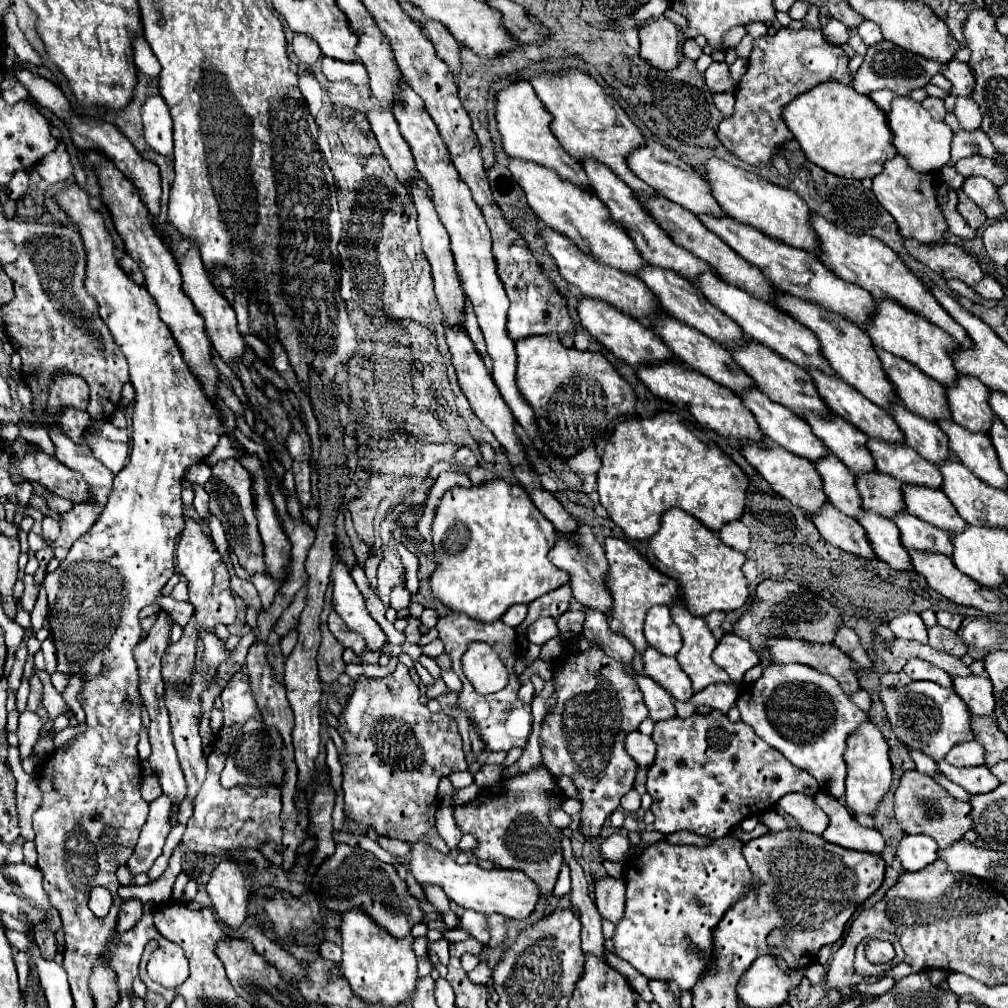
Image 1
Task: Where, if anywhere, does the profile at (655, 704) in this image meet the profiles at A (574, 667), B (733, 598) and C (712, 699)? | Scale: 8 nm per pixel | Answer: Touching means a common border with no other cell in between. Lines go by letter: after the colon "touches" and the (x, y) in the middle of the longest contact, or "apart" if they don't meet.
A: touches (640, 691)
B: apart
C: touches (675, 707)

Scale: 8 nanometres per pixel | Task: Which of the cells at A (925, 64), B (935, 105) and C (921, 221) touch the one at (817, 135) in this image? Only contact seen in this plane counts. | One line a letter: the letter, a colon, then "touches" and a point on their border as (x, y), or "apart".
A: touches (858, 91)
B: apart
C: touches (882, 166)

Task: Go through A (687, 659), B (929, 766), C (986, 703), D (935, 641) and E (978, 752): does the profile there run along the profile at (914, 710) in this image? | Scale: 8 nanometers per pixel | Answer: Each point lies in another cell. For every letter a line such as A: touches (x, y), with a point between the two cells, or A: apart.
A: apart
B: touches (924, 753)
C: touches (962, 699)
D: apart
E: touches (956, 744)

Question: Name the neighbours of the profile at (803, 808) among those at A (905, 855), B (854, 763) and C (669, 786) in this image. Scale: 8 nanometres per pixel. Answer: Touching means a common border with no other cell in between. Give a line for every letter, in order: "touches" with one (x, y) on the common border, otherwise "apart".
A: apart
B: apart
C: touches (793, 792)

